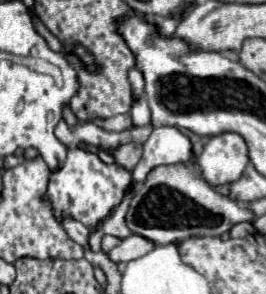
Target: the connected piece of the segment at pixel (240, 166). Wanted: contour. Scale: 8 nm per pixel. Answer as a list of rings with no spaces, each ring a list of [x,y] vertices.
[[[238,134],[212,136],[198,156],[202,178],[210,186],[222,186],[236,182],[248,164],[248,148]]]

